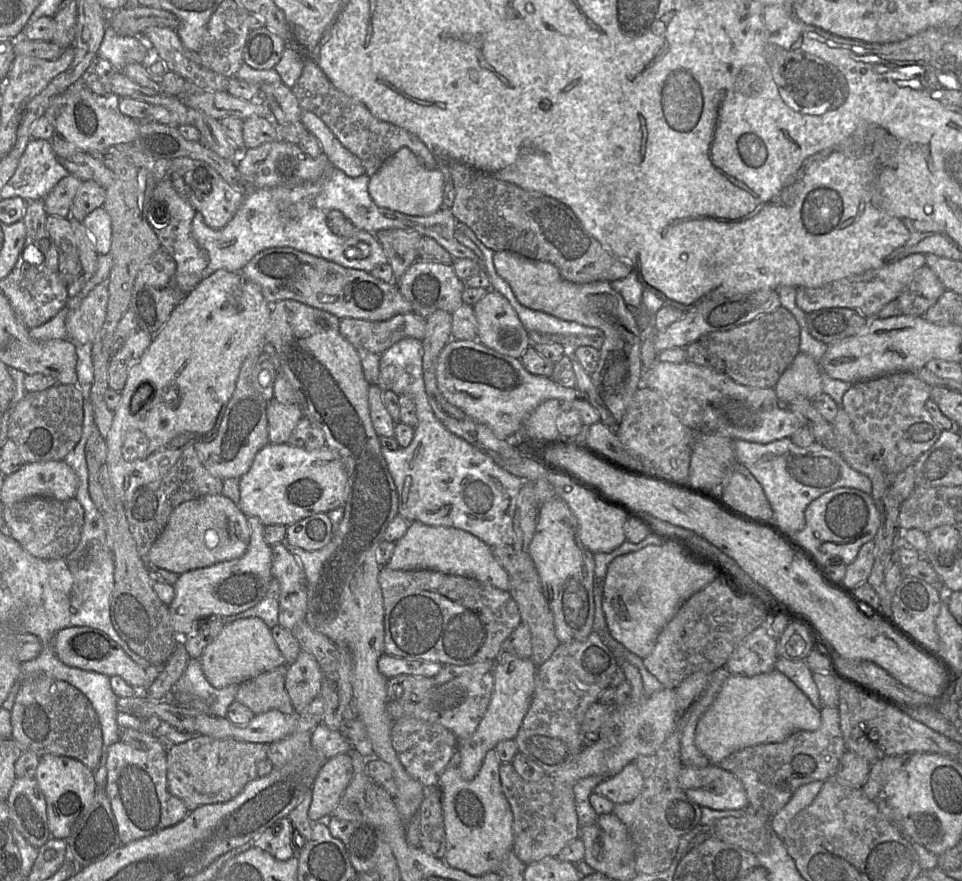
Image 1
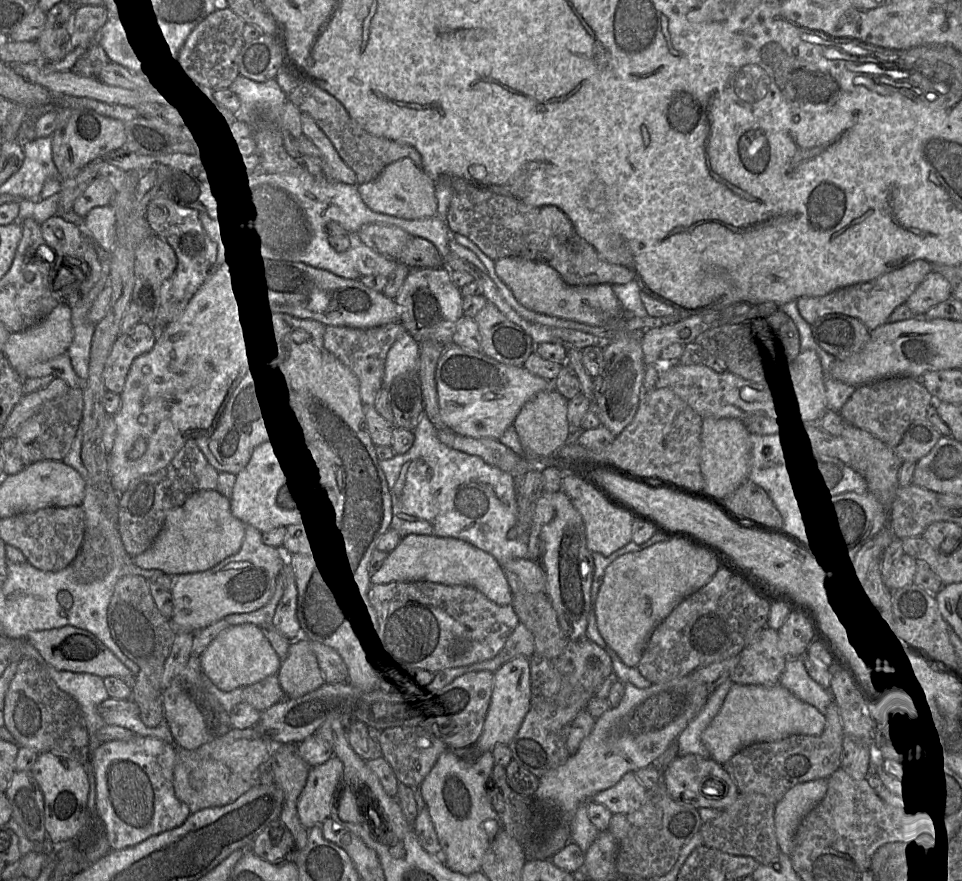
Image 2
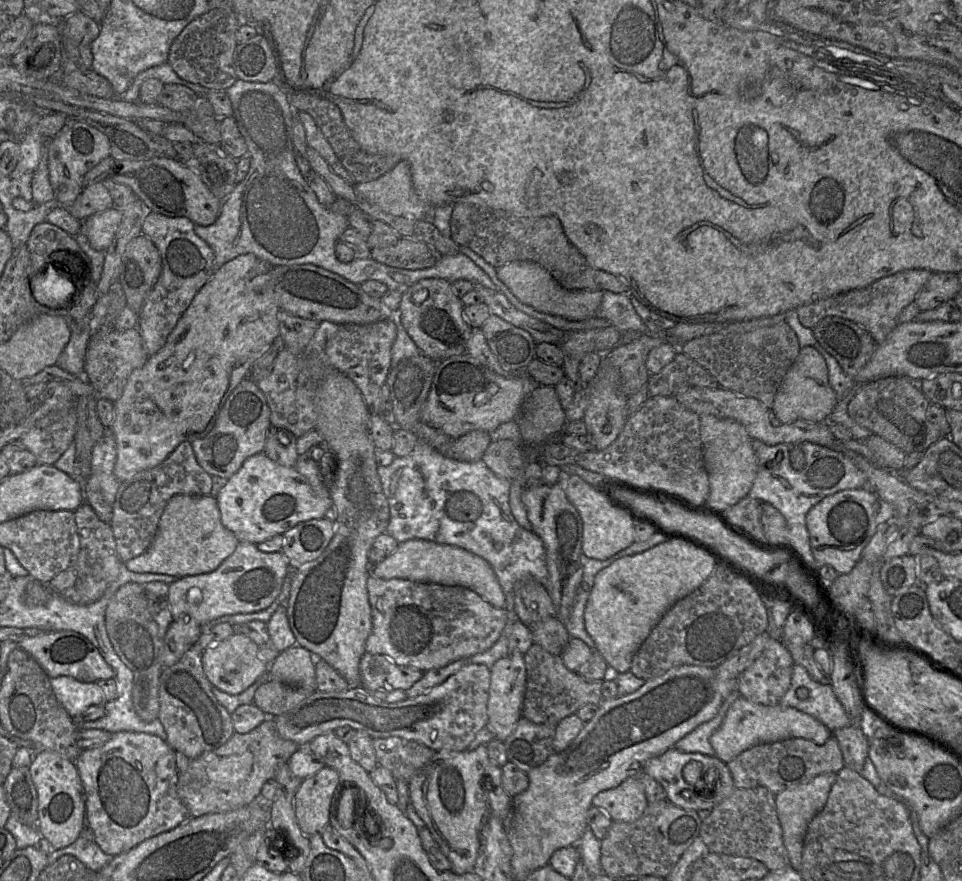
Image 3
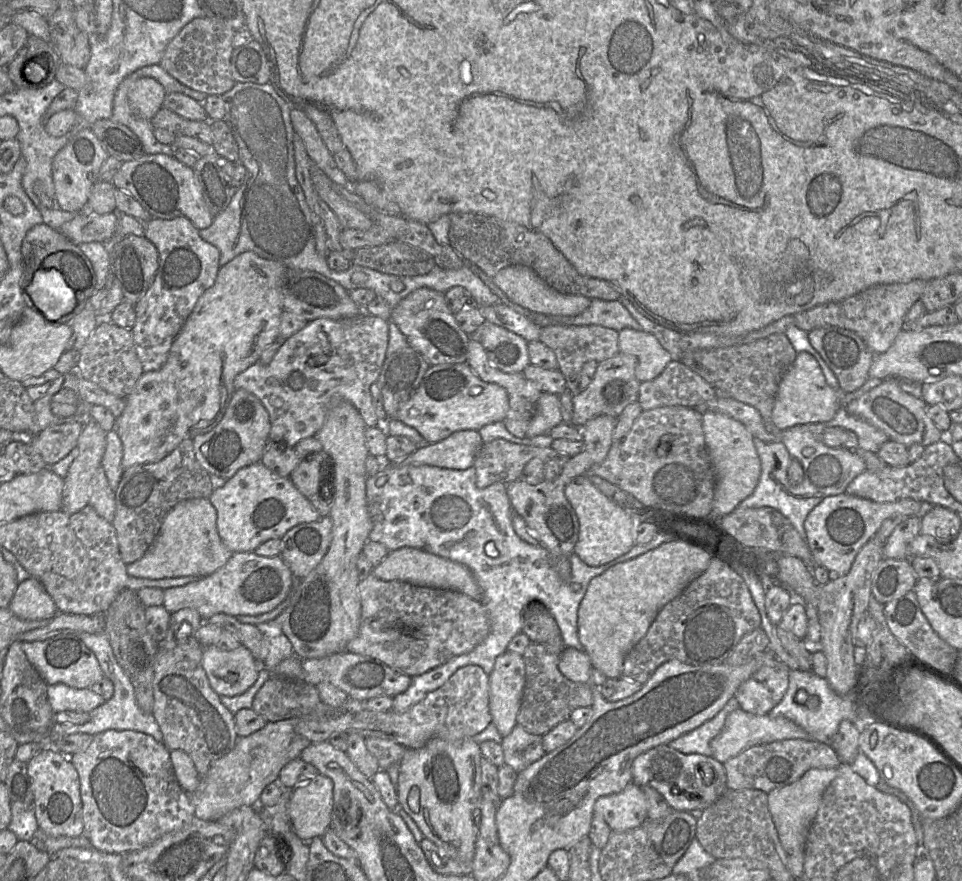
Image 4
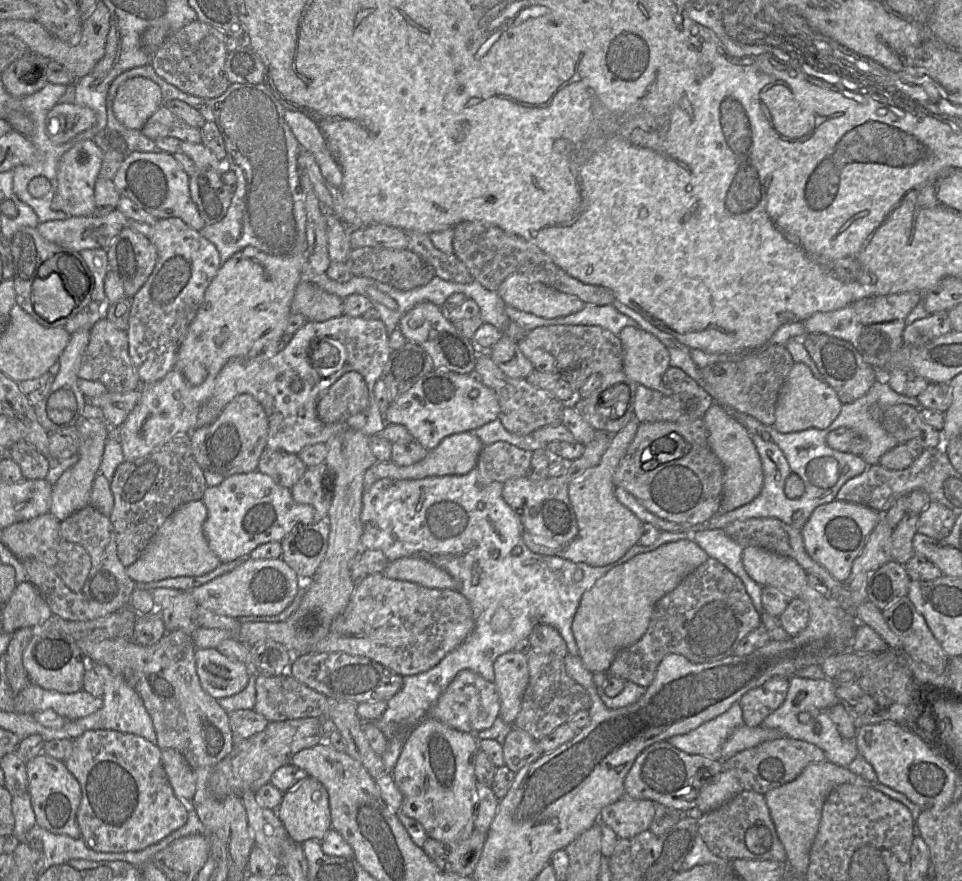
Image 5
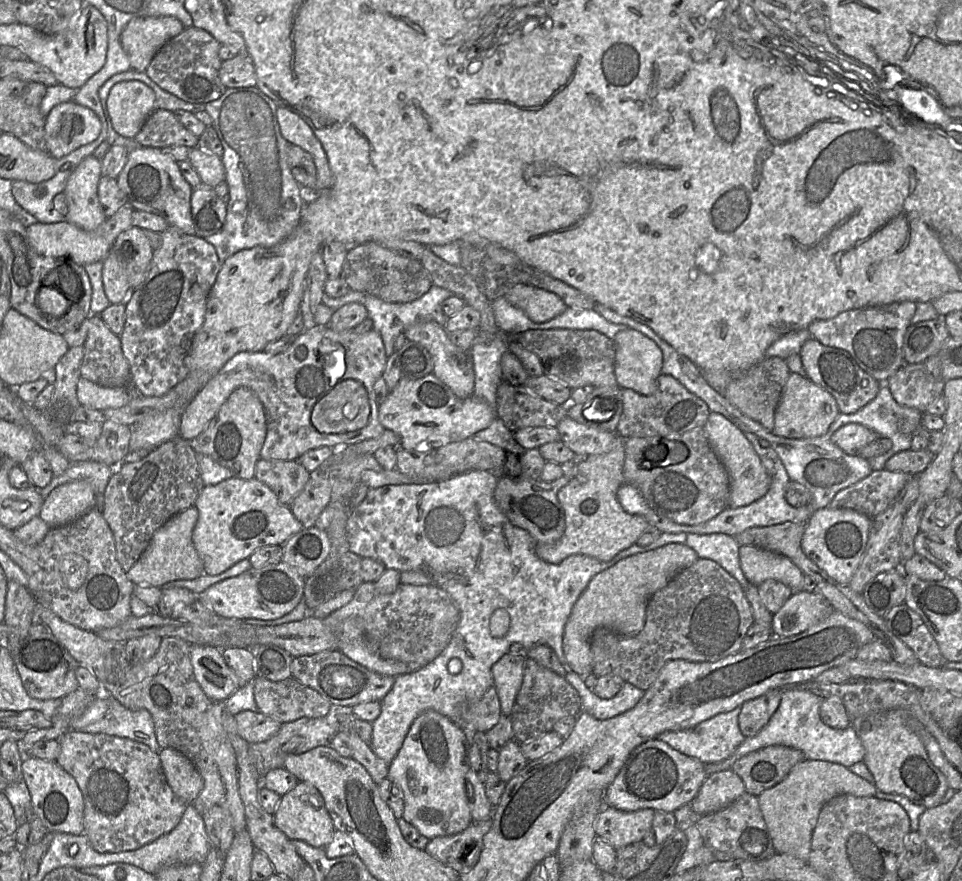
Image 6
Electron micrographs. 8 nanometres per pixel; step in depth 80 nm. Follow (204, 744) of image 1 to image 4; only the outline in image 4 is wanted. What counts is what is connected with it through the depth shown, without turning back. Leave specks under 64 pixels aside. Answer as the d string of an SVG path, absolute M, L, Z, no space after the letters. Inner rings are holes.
M298 718L268 722L265 727L246 737L238 737L234 748L222 758L214 761L208 772L200 778L198 788L189 795L197 819L217 821L230 811L242 807L257 807L262 791L271 783L278 781L279 773L292 760L298 758L312 743L299 735L295 728Z

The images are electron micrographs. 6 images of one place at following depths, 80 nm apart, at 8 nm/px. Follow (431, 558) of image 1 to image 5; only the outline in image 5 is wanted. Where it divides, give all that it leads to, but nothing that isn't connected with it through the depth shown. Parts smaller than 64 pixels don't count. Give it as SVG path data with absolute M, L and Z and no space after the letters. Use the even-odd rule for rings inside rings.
M402 557L389 562L382 574L393 580L408 581L427 588L456 589L449 573L419 557Z

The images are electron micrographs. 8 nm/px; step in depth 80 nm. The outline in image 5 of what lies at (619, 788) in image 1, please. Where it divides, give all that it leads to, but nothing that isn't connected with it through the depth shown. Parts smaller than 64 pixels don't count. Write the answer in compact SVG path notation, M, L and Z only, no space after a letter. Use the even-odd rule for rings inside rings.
M623 796L601 810L598 822L609 827L618 839L629 839L648 830L654 814L654 802Z

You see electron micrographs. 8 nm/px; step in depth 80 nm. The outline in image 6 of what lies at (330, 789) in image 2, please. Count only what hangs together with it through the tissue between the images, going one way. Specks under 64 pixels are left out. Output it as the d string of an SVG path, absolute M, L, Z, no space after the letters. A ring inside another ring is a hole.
M299 782L295 788L281 797L273 815L274 825L291 841L303 841L315 848L325 848L333 838L335 829L319 791L307 782Z

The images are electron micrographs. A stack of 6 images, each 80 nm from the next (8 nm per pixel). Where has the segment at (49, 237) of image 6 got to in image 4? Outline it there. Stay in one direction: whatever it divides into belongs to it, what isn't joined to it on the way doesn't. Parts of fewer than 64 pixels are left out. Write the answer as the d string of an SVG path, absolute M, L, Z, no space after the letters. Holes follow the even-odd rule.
M117 211L106 215L76 214L72 220L61 226L59 232L76 245L89 242L107 244L116 233L118 214Z

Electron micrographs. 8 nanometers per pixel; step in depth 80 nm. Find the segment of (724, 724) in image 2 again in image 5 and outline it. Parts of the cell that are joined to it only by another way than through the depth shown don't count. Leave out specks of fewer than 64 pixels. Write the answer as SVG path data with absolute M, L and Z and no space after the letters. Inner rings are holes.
M742 725L731 734L722 746L721 761L764 742L783 737L782 732L778 729L765 728L761 725L758 727Z

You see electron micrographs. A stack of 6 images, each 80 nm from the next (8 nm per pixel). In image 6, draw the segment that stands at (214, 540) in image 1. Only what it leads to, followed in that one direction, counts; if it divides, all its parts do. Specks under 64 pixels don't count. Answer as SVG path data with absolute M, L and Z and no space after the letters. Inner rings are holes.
M191 507L180 511L158 528L147 548L126 573L134 585L161 587L169 581L195 579L204 574L203 562L192 542L198 510Z

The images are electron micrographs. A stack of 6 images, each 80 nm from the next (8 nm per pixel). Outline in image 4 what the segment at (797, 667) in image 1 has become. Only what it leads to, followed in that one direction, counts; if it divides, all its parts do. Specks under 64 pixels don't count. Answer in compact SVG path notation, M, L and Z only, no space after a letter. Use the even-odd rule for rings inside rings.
M790 671L788 689L781 702L768 714L772 717L783 717L807 731L812 740L831 744L843 720L854 721L857 717L857 707L854 695L842 696L836 693L825 678L812 671Z

